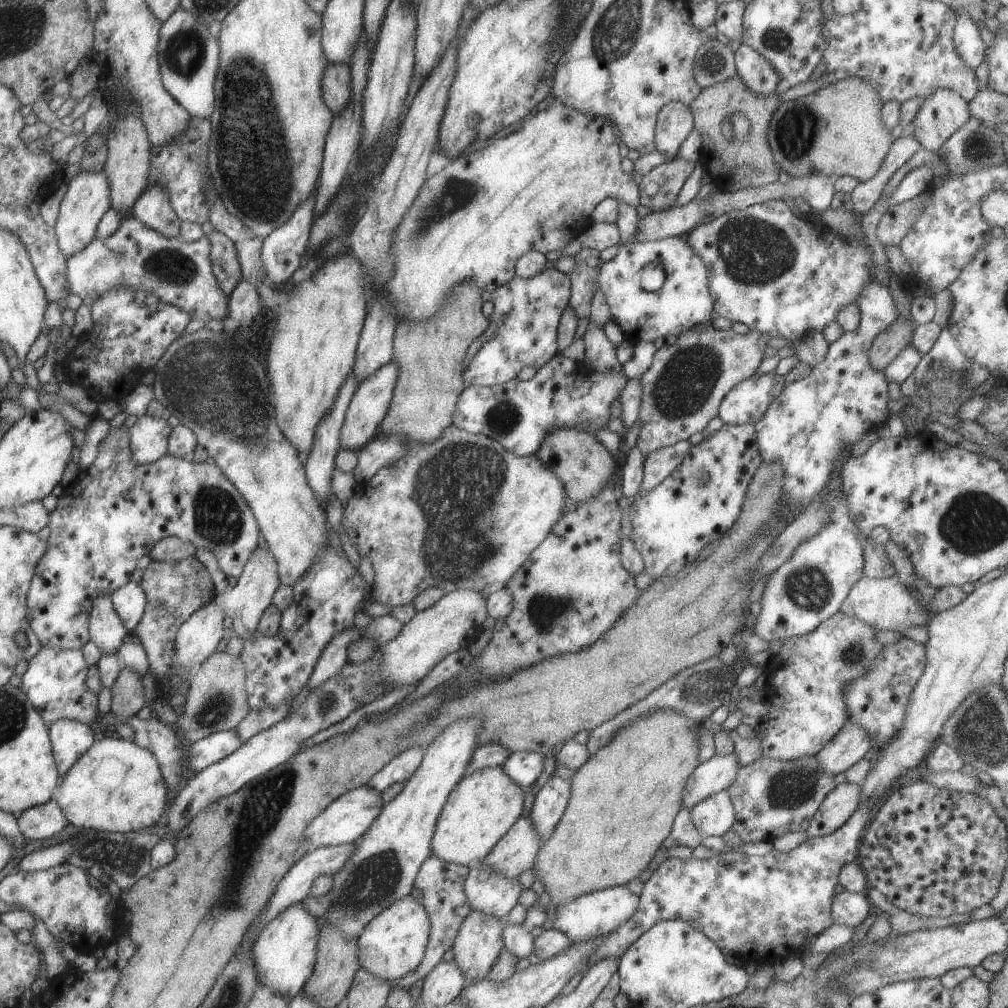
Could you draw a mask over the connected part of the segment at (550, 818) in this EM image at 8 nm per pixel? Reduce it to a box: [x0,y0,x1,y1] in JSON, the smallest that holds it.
[529,774,570,844]

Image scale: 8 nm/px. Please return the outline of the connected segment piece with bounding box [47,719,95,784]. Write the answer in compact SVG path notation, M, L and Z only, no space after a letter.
M70 719L57 720L47 728L59 784L75 760L93 745L95 738L89 725Z

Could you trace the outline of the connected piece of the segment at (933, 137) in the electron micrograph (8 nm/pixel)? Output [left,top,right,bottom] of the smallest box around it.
[913,89,970,151]

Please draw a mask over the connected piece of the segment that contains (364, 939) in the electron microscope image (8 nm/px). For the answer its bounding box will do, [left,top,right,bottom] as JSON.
[356,894,430,983]

